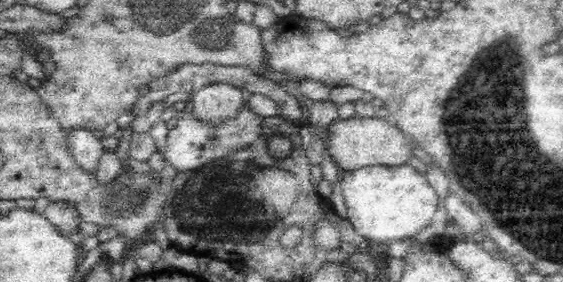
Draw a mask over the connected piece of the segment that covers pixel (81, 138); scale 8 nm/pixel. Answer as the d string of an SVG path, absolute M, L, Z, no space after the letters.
M84 127L72 129L70 133L72 157L78 169L86 177L94 177L103 155L99 134Z

